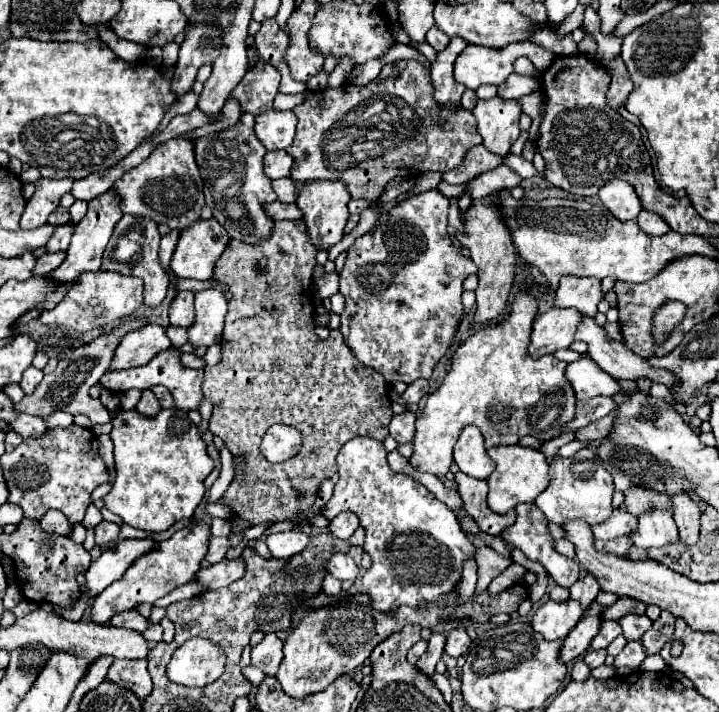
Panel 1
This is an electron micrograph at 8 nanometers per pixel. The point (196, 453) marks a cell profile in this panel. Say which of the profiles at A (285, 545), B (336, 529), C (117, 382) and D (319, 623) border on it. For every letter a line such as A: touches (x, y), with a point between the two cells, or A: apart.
A: apart
B: apart
C: touches (181, 409)
D: apart

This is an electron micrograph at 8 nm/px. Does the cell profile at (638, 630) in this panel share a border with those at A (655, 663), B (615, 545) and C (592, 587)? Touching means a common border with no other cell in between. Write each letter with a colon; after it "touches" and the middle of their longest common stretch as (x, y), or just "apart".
A: apart
B: apart
C: apart

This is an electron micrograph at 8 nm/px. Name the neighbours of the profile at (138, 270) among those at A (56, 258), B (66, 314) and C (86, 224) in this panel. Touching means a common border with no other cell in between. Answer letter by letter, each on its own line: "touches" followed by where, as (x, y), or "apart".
A: apart
B: touches (128, 276)
C: touches (108, 241)

